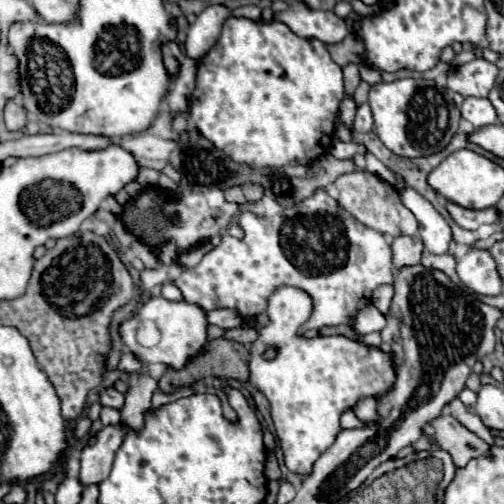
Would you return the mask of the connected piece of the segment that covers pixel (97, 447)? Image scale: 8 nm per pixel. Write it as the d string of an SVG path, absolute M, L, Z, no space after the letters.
M124 424L106 426L96 434L96 442L82 450L82 456L80 456L82 464L80 464L80 476L78 476L82 486L100 484L102 480L108 478L114 454L120 448L126 430L128 426Z

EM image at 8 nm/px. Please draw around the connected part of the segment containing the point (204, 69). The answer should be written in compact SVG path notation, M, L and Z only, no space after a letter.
M232 16L224 22L216 46L198 60L198 80L190 100L190 118L204 138L238 164L248 164L252 168L280 168L288 164L310 166L328 150L328 142L332 142L342 98L342 68L330 58L320 40L300 38L276 18L266 22Z

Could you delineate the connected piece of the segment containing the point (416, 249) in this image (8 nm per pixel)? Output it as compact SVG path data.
M396 236L392 242L392 256L394 256L394 266L414 266L422 258L424 244L418 236Z

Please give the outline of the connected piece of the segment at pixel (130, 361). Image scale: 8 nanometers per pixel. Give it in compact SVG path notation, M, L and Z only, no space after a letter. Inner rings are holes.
M122 352L122 358L120 358L120 362L118 362L118 368L122 370L122 372L136 372L136 374L140 374L140 362L136 362L136 358L132 358L132 354L128 354L128 352Z

